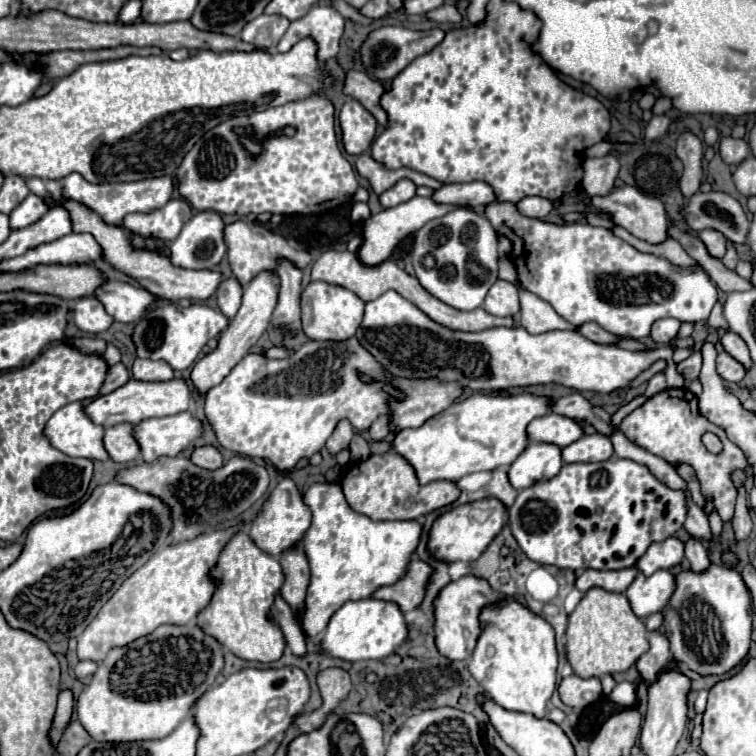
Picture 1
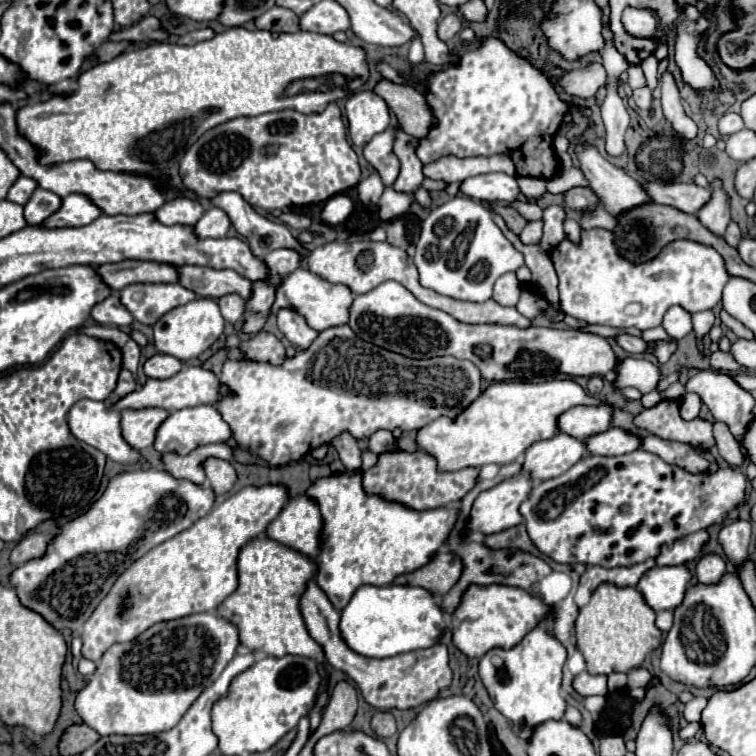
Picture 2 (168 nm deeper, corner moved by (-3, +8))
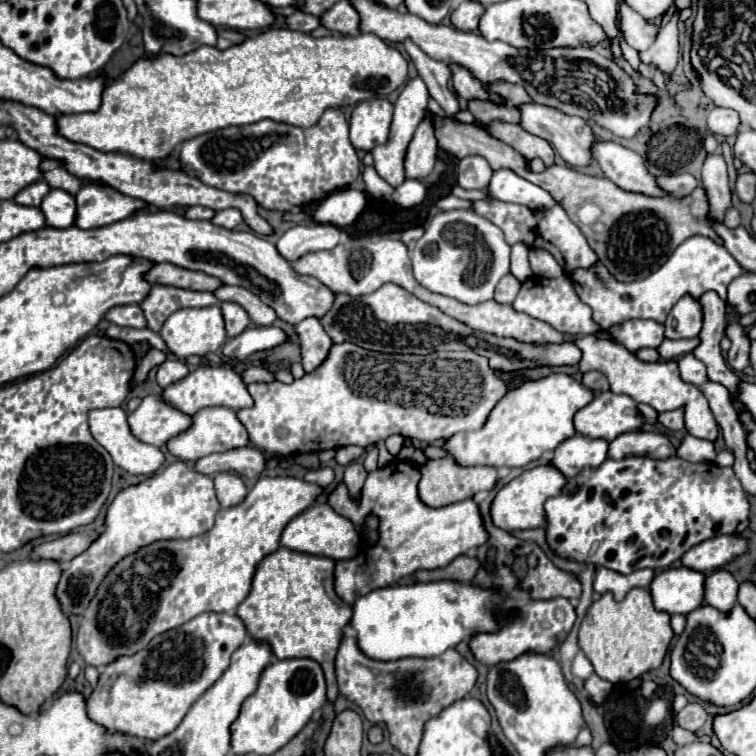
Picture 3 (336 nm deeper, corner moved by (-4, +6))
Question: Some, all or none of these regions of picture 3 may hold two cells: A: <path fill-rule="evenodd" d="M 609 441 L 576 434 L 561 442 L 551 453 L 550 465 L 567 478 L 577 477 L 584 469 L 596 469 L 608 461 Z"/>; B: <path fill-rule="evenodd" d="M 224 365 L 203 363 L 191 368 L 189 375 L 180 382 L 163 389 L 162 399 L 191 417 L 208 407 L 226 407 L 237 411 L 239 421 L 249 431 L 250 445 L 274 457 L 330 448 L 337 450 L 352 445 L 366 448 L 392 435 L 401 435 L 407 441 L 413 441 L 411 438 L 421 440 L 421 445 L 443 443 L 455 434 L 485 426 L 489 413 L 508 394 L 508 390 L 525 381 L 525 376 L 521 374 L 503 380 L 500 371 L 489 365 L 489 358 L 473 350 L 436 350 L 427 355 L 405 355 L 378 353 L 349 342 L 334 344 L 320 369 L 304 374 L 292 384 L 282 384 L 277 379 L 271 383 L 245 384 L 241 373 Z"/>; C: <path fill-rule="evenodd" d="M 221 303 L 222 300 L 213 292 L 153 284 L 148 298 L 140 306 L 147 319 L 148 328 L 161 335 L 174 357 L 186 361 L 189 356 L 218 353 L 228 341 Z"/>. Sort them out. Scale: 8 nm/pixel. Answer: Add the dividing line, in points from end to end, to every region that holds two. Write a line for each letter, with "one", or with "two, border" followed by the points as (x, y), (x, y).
A: one
B: two, border (248, 384), (246, 388), (253, 400), (253, 404), (250, 407), (237, 411)
C: two, border (219, 305), (181, 307), (162, 324), (158, 332)

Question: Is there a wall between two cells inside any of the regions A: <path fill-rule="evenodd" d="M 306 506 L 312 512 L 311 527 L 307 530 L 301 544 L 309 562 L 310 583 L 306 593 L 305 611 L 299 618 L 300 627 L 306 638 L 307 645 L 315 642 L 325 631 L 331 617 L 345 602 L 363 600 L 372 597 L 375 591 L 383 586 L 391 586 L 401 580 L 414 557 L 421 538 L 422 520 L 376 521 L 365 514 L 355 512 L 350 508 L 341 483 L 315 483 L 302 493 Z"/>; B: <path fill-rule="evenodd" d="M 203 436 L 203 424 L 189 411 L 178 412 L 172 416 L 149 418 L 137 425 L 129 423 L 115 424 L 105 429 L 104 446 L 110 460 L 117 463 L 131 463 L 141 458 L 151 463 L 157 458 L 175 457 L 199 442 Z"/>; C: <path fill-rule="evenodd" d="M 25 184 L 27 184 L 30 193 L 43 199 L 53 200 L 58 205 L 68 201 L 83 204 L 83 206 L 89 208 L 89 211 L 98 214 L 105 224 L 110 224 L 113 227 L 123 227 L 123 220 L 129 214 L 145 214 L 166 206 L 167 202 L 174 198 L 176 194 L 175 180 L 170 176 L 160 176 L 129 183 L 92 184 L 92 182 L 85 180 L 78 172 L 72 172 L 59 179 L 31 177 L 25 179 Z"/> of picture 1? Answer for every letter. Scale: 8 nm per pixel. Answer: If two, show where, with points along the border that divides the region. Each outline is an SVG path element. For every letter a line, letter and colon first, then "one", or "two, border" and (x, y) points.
A: one
B: two, border (134, 425), (132, 435), (139, 446), (141, 457)
C: one

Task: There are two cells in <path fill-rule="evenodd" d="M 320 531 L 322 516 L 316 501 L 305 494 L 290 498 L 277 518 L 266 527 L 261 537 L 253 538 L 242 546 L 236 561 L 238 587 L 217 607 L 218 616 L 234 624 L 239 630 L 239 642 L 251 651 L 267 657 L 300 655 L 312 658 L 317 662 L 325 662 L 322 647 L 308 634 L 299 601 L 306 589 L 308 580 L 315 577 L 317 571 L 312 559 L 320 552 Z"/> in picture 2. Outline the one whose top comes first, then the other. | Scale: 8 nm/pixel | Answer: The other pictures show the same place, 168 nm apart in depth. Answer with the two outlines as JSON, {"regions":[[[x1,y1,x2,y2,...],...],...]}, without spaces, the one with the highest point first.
{"regions":[[[301,494,287,501,264,535,312,560,320,552,320,531,322,516,318,503]],[[261,537,253,538,242,546,236,561,238,587,232,594,221,602,217,607,218,616,234,624,239,630,239,642,247,646,251,651,267,657,278,657,286,655,300,655,312,658,317,662,325,662,322,647,316,643,308,634,304,624,302,613,299,610,299,601,306,589,308,580,315,577,317,571,315,563,304,554,300,554,276,540]]]}

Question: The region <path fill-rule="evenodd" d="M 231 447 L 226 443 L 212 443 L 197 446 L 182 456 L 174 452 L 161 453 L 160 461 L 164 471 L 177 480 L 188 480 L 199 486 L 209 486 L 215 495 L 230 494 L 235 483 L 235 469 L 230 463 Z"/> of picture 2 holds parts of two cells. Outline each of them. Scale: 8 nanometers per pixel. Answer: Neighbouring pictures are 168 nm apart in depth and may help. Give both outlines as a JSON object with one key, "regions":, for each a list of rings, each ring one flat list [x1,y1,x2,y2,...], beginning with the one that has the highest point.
{"regions":[[[212,443,197,446,195,450,182,456,174,452,161,453,160,461,164,471,177,480,188,480,197,487,206,485,204,460,207,457,223,457,231,461,231,447,226,443]],[[207,457,204,460,203,468,206,476,206,486,214,490,215,495,230,494,235,483,235,469,230,461,223,457]]]}

